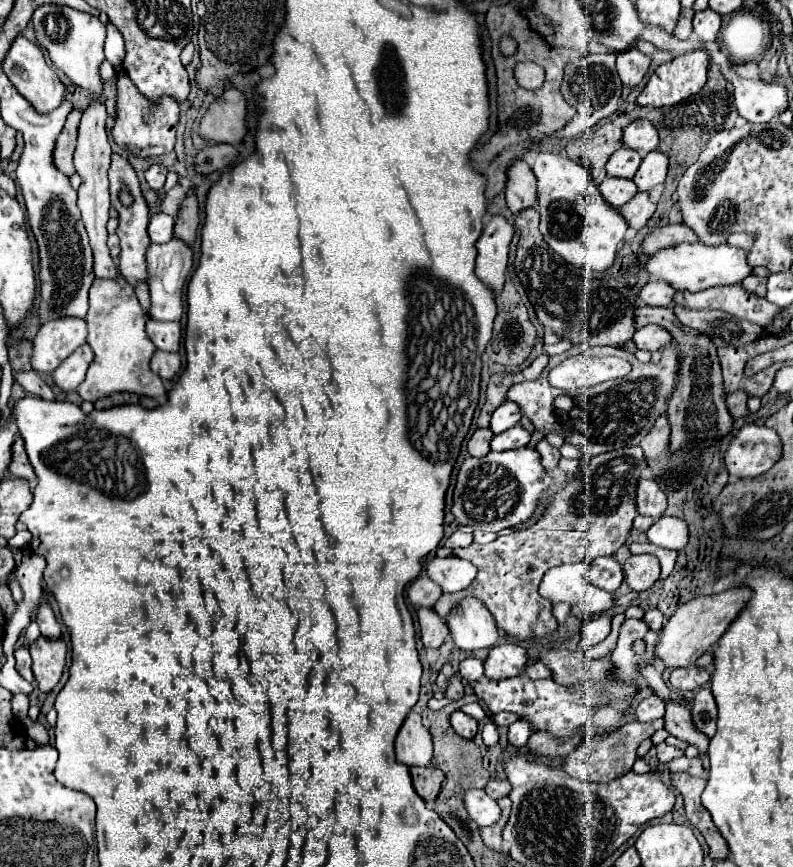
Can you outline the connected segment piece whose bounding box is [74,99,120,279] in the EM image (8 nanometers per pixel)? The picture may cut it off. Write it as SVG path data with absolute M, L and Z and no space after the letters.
M92 101L90 107L84 111L80 129L78 129L78 145L74 151L74 165L76 173L82 177L82 185L78 189L78 207L82 211L82 221L86 225L86 231L90 235L90 247L94 251L94 275L98 279L116 279L118 265L110 257L108 247L106 247L106 223L108 223L108 211L110 211L110 193L108 193L108 167L110 167L110 155L112 147L104 129L106 123L106 107L102 101Z

